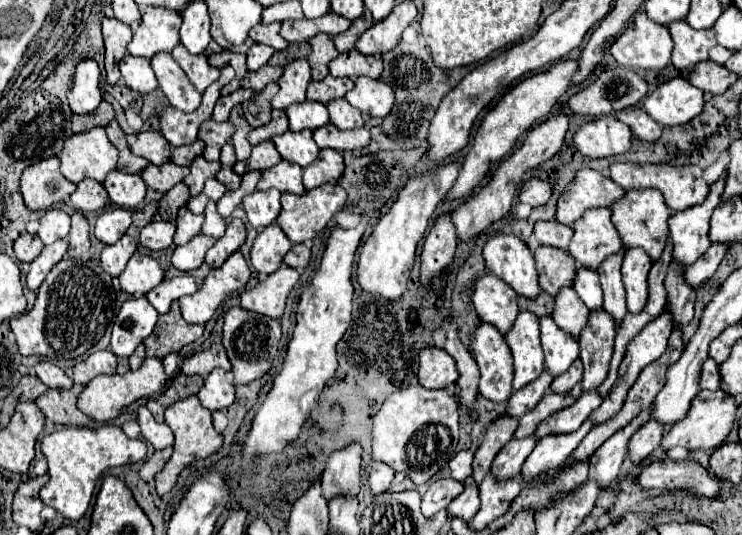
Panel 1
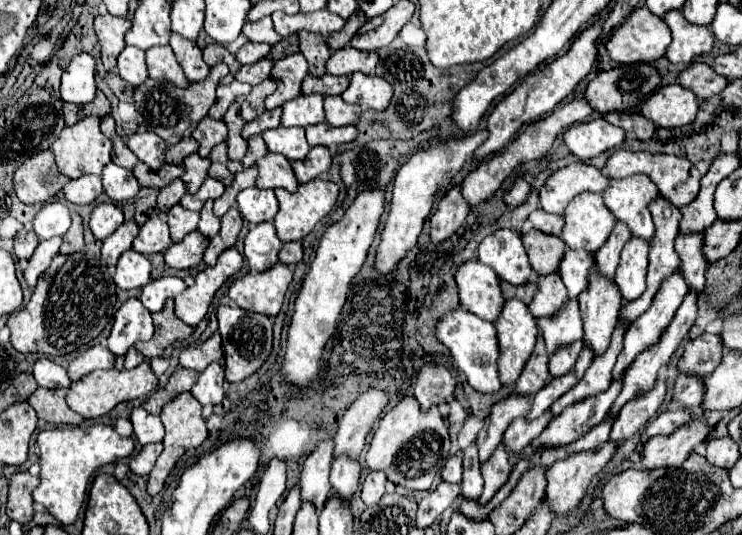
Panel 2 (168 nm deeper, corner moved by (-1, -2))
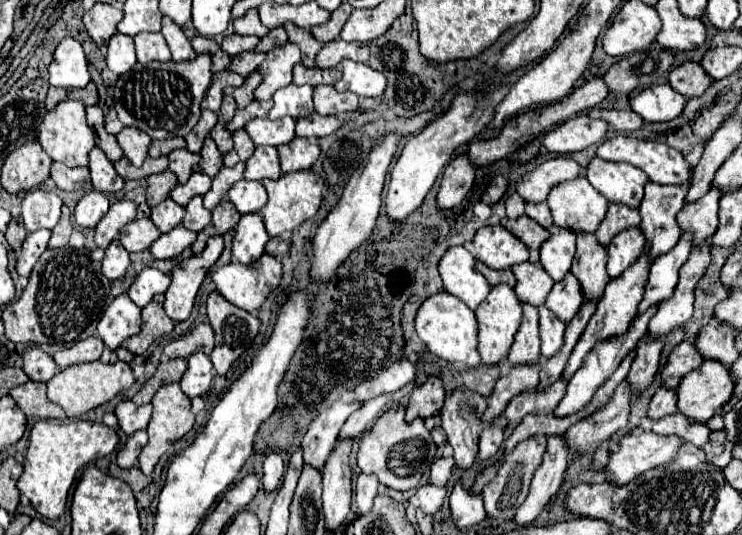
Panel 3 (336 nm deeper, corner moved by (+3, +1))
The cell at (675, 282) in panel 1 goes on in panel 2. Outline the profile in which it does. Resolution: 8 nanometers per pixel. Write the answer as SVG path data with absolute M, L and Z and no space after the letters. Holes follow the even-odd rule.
M679 234L675 238L675 250L681 258L679 270L685 274L685 282L689 288L701 292L707 272L707 260L703 256L703 234Z

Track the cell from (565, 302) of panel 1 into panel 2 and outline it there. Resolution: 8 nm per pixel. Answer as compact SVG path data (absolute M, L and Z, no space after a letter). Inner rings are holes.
M547 274L547 276L539 276L537 278L537 292L529 304L529 312L535 318L543 318L543 316L553 316L569 298L565 284L561 282L559 274Z

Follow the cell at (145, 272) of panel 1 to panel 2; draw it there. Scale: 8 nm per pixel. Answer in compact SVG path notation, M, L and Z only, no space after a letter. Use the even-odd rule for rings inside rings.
M125 250L117 262L115 270L115 284L121 290L131 290L131 288L143 288L151 280L151 264L145 256L137 254L135 250Z

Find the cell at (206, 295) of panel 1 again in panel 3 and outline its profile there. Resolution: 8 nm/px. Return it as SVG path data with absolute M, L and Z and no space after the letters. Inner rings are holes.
M215 235L207 241L207 247L201 255L193 255L183 259L171 275L171 287L165 293L165 313L173 321L185 321L195 305L197 291L207 275L207 271L215 265L219 255L223 253L223 237Z

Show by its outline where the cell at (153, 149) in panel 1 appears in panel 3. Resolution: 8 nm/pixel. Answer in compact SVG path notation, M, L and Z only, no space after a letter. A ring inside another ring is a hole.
M123 127L123 131L117 135L117 141L119 141L121 149L125 151L125 157L135 167L141 167L141 163L147 159L151 137L145 135L145 131L139 131L133 127Z

